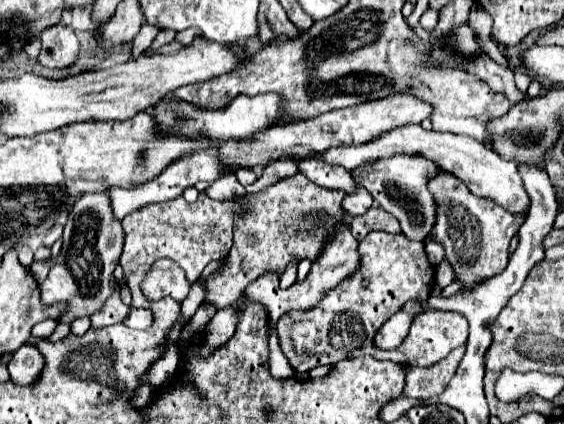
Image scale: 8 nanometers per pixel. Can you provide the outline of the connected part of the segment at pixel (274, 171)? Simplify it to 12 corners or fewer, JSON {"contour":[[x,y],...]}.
{"contour":[[294,159],[274,161],[264,167],[256,183],[248,185],[248,193],[258,193],[296,175]]}

